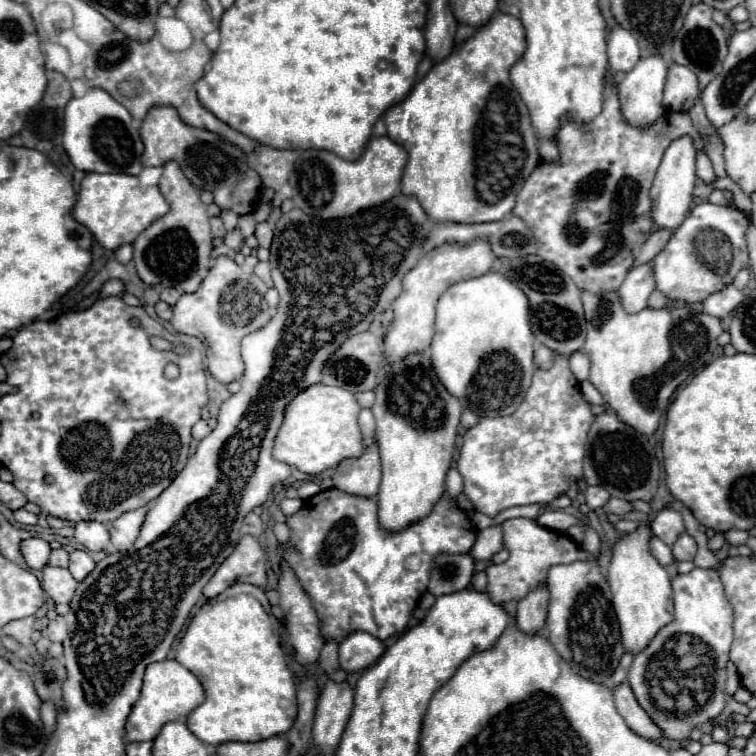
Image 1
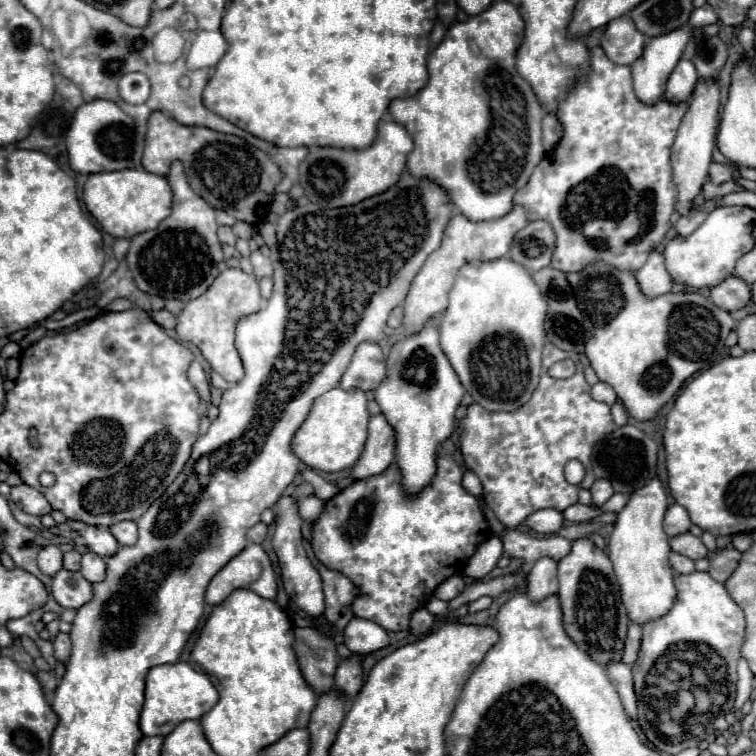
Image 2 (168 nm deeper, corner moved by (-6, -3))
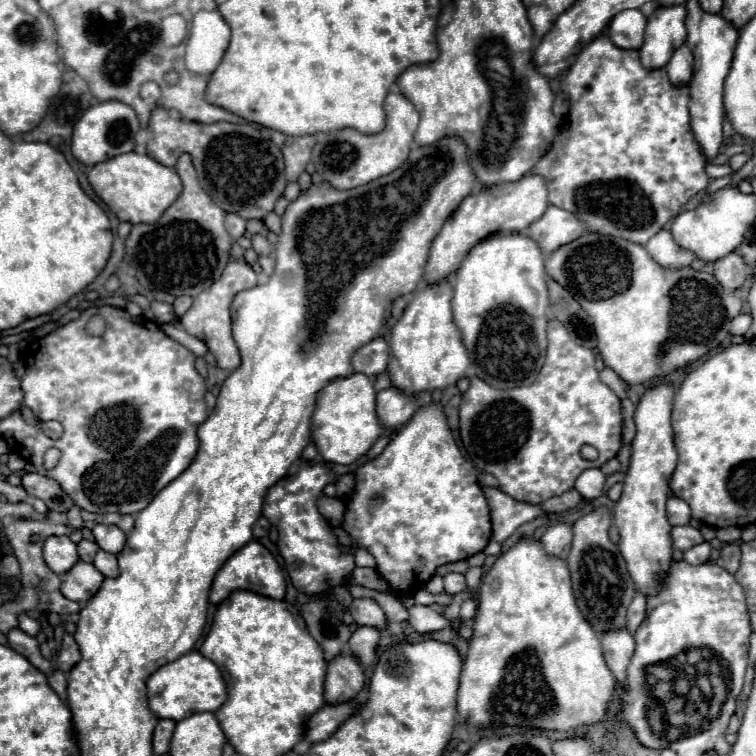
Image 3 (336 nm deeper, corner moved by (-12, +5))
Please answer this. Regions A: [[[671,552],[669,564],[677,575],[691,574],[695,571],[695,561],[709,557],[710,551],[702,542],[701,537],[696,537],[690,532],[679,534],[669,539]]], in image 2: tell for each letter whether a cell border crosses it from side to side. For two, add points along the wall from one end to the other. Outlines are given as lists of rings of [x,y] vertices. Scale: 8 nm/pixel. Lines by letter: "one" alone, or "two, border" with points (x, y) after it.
A: two, border (671, 551), (682, 553), (694, 561)

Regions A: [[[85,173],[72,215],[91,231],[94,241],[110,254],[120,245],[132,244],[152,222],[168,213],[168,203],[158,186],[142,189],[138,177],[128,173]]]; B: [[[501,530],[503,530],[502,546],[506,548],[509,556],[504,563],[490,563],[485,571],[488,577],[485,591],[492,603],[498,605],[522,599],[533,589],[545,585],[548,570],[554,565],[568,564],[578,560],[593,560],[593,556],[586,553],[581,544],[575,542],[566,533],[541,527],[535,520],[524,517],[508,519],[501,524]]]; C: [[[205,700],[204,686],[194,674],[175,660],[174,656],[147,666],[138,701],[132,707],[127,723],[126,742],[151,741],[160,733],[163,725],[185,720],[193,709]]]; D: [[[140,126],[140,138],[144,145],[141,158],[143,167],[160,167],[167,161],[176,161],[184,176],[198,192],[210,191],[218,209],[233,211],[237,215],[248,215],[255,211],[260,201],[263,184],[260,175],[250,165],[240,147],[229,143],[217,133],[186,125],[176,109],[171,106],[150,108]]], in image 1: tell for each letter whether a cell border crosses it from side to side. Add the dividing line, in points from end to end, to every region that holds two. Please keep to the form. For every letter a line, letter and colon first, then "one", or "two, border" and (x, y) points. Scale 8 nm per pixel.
A: one
B: one
C: one
D: one

